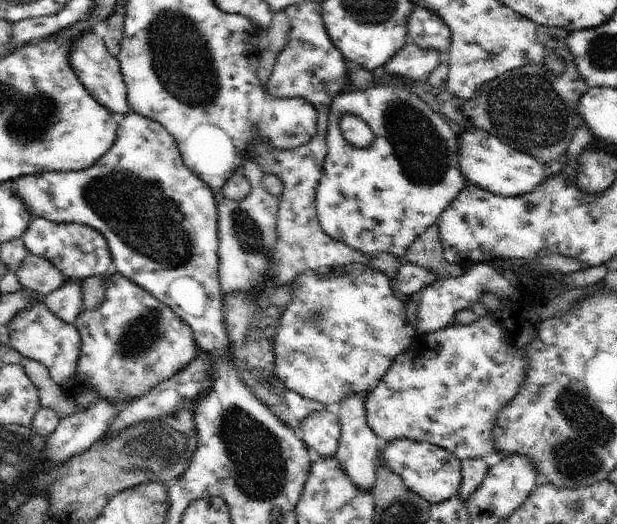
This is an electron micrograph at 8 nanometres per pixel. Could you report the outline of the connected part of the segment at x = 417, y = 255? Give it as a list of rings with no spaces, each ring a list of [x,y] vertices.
[[[438,222],[418,236],[418,239],[409,247],[403,259],[419,266],[426,266],[437,279],[455,278],[466,273],[460,265],[448,262],[443,256]]]

